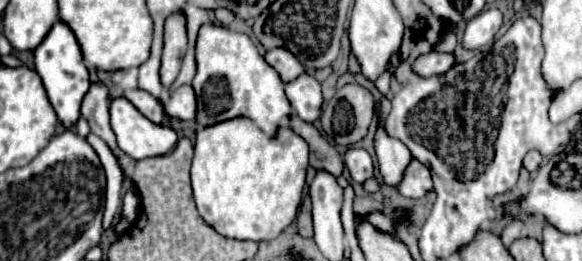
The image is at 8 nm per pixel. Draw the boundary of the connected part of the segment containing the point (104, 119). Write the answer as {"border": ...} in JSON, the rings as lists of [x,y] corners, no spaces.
{"border":[[[91,85],[91,89],[85,93],[83,101],[81,101],[81,117],[87,119],[89,127],[91,127],[91,133],[99,135],[107,145],[109,149],[113,151],[113,155],[117,157],[119,161],[119,167],[123,171],[123,175],[127,173],[129,169],[129,163],[131,159],[127,157],[127,153],[123,153],[119,147],[117,147],[117,141],[115,141],[115,133],[109,125],[109,91],[105,85]]]}

